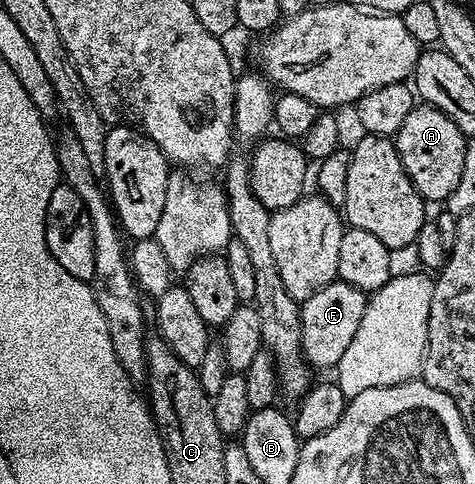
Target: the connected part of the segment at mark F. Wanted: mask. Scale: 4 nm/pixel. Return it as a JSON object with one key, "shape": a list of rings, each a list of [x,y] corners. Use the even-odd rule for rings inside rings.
{"shape":[[[335,279],[328,283],[328,287],[320,287],[316,295],[301,302],[302,356],[305,357],[307,365],[315,370],[333,370],[337,366],[340,355],[344,355],[344,350],[352,344],[352,339],[356,336],[360,319],[364,319],[367,300],[367,294]]]}

